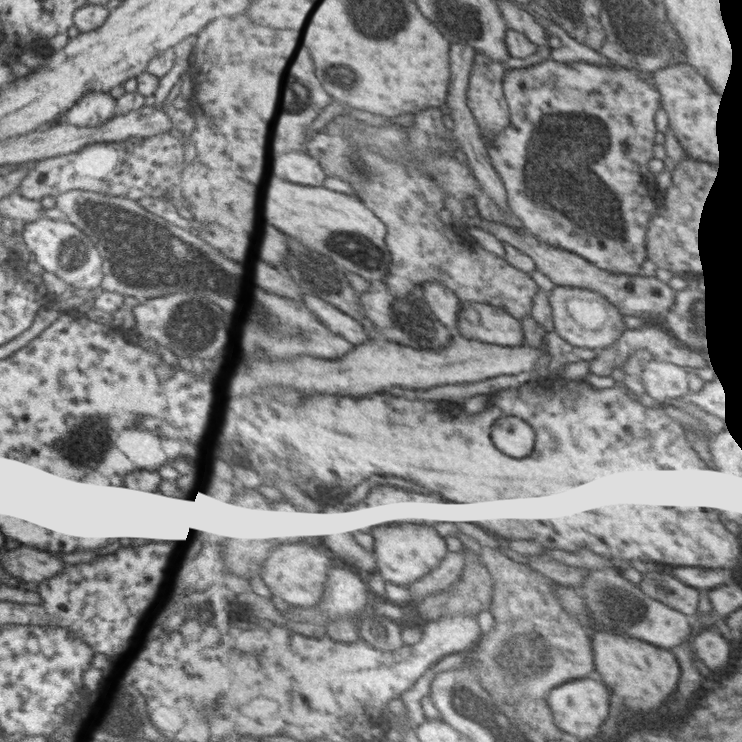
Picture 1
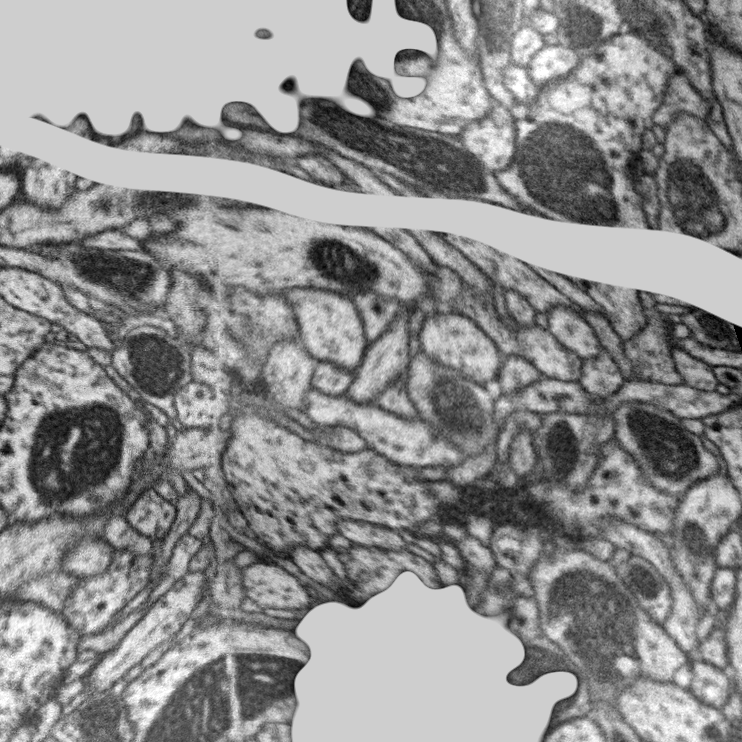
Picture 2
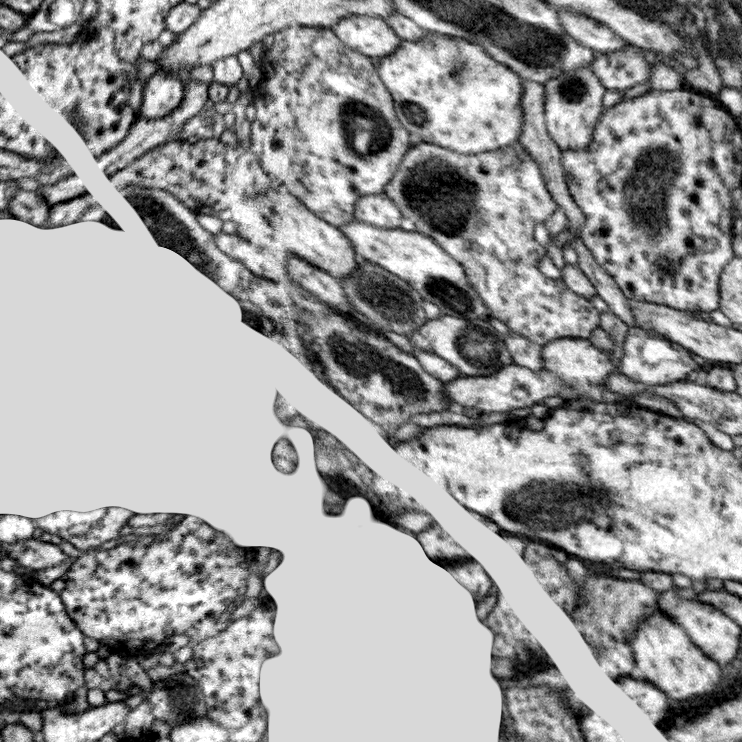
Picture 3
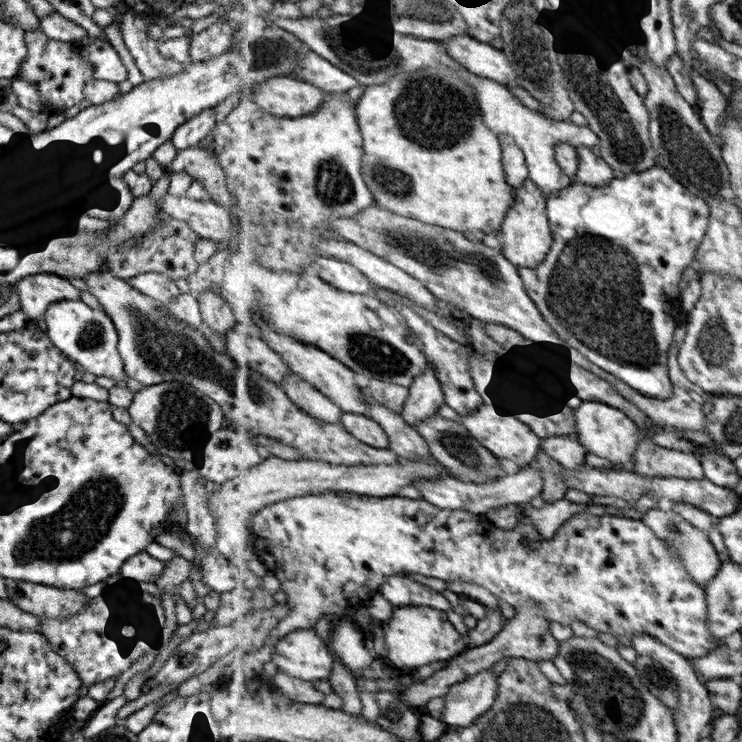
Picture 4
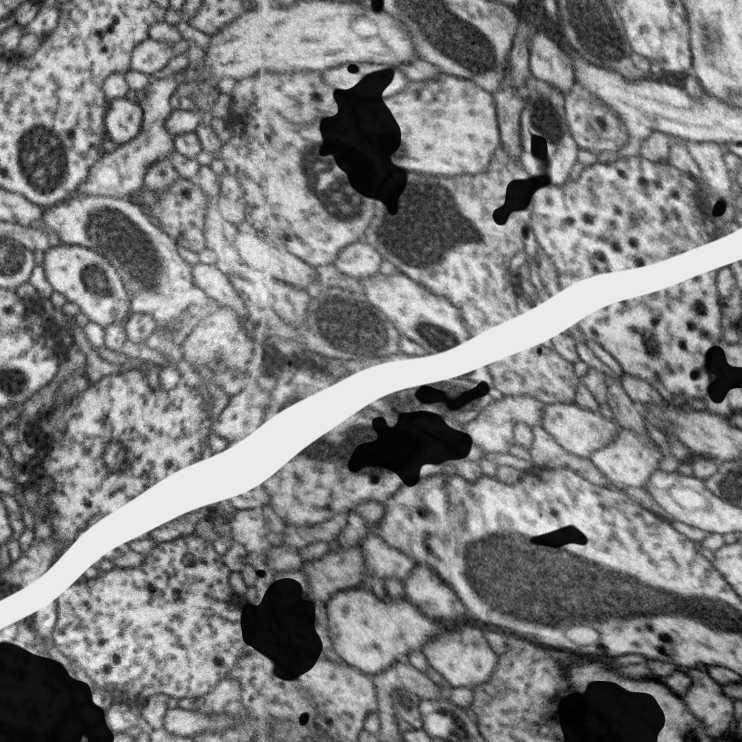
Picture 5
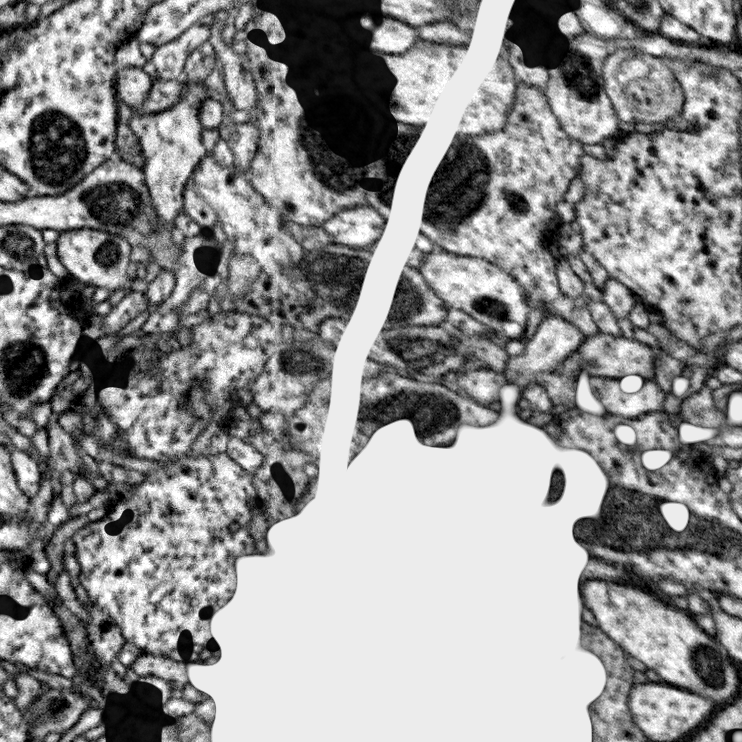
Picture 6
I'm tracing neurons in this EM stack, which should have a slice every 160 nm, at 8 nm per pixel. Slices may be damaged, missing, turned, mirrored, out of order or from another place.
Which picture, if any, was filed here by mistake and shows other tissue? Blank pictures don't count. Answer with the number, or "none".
none

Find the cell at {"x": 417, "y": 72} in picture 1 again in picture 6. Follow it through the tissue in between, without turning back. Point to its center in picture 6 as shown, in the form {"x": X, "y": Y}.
{"x": 436, "y": 85}

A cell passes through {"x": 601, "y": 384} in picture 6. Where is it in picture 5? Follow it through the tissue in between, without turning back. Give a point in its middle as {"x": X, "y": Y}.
{"x": 630, "y": 464}

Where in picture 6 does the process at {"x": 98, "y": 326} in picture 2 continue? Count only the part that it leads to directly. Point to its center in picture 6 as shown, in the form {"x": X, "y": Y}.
{"x": 94, "y": 258}

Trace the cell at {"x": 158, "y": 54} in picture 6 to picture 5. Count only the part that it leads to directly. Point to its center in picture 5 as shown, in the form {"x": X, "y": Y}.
{"x": 114, "y": 175}

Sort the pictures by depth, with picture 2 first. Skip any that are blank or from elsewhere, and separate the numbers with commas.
2, 4, 1, 3, 5, 6

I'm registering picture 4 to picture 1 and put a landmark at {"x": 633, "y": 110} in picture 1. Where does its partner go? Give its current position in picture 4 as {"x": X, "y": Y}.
{"x": 671, "y": 232}

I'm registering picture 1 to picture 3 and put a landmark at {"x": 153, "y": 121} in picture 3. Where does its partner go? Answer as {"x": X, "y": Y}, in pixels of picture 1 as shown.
{"x": 80, "y": 121}

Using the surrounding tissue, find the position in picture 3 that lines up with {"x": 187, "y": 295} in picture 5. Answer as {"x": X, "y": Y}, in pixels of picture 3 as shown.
{"x": 197, "y": 260}

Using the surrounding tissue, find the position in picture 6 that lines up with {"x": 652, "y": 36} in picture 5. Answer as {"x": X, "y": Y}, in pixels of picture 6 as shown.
{"x": 700, "y": 6}

